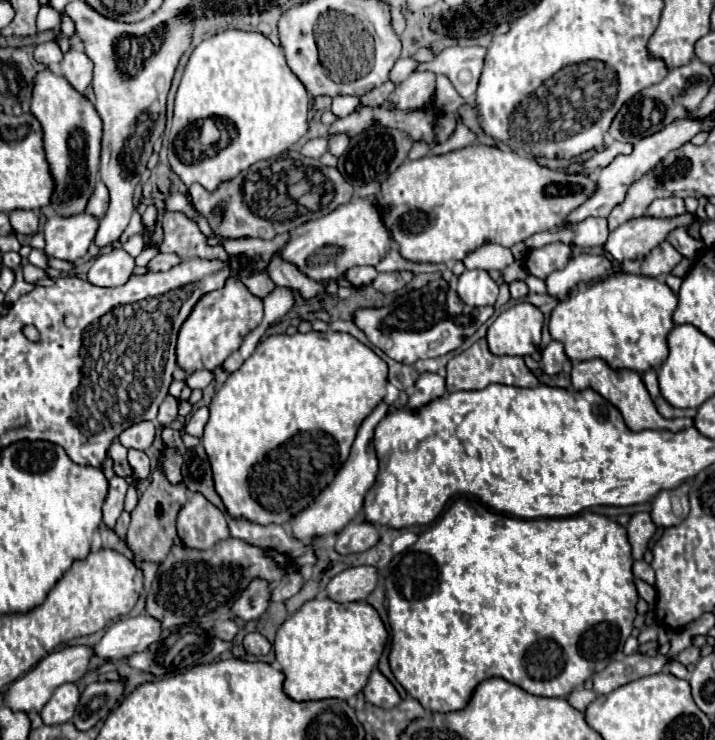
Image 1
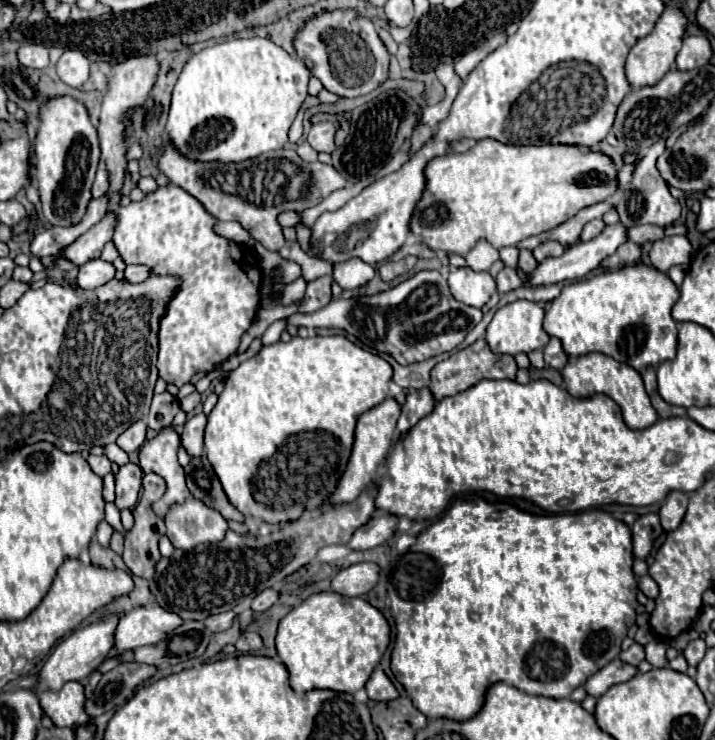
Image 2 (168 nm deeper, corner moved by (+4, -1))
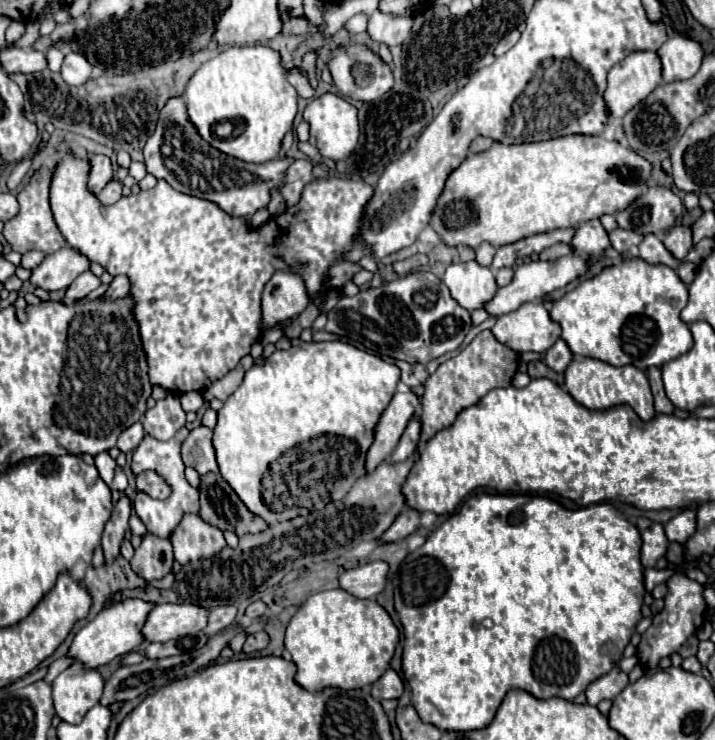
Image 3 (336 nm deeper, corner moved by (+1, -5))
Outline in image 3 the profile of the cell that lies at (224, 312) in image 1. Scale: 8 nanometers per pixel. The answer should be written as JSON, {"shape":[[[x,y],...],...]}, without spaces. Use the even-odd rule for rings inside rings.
{"shape":[[[71,151],[63,153],[49,185],[55,223],[65,241],[87,255],[89,261],[101,263],[111,275],[127,275],[131,279],[131,297],[137,303],[135,317],[139,317],[139,331],[143,333],[149,381],[175,395],[209,387],[227,375],[241,357],[249,355],[251,345],[261,335],[261,291],[277,269],[299,273],[309,295],[319,291],[325,269],[339,261],[341,251],[355,245],[353,239],[359,229],[363,205],[373,193],[373,187],[361,179],[331,177],[331,181],[311,181],[297,207],[269,219],[259,229],[247,229],[245,219],[223,213],[211,201],[179,193],[167,181],[159,181],[153,189],[139,195],[129,195],[129,207],[105,209],[87,189],[89,175],[75,171],[89,171],[89,159],[77,157]]]}

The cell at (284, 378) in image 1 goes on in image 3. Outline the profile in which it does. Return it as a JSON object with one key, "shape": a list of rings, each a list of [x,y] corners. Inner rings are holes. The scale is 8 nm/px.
{"shape":[[[329,341],[329,343],[299,343],[287,351],[277,349],[271,357],[265,359],[265,363],[261,365],[253,365],[247,373],[243,383],[237,387],[237,391],[233,395],[229,395],[229,399],[225,401],[225,405],[219,409],[219,419],[217,425],[213,429],[213,447],[215,447],[215,455],[217,455],[217,465],[219,471],[223,475],[223,479],[231,485],[231,489],[239,495],[239,499],[245,503],[245,507],[259,515],[263,521],[267,521],[269,525],[279,523],[279,521],[287,521],[293,519],[297,515],[309,515],[311,511],[321,511],[329,501],[343,497],[359,477],[363,477],[365,469],[365,453],[373,441],[373,427],[379,421],[383,409],[389,405],[395,387],[399,381],[399,369],[397,365],[391,365],[371,353],[359,351],[357,347],[343,343],[343,341]]]}

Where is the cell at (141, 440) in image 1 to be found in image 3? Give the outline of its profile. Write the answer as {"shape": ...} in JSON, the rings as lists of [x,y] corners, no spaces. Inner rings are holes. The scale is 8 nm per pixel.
{"shape":[[[135,423],[135,425],[131,425],[129,429],[125,429],[125,431],[119,435],[117,447],[119,447],[123,453],[135,451],[135,449],[137,449],[137,445],[143,441],[143,437],[145,437],[143,425],[141,425],[141,423]]]}

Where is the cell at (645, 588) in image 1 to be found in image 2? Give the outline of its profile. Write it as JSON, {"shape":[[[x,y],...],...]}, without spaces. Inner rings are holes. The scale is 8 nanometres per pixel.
{"shape":[[[642,577],[640,579],[640,589],[642,589],[642,593],[646,595],[646,597],[650,597],[650,599],[656,599],[658,597],[658,585],[656,585],[656,581],[652,579],[652,577]]]}

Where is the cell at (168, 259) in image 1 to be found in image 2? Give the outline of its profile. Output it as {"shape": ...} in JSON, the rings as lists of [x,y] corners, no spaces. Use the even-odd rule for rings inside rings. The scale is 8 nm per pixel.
{"shape":[[[126,265],[124,269],[124,279],[128,283],[142,283],[146,277],[150,277],[150,269],[144,265]]]}

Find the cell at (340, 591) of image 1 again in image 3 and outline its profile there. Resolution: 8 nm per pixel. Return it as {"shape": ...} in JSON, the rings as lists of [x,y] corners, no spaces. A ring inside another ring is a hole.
{"shape":[[[373,561],[355,569],[345,571],[339,577],[339,587],[353,597],[359,599],[371,599],[377,593],[385,589],[385,577],[387,577],[387,563],[385,561]]]}

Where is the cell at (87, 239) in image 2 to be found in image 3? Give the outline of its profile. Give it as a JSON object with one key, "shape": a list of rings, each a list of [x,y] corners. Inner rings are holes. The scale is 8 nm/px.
{"shape":[[[65,245],[59,251],[47,255],[43,263],[37,269],[33,269],[31,283],[45,291],[67,289],[73,283],[73,279],[87,271],[89,267],[91,261],[83,253]]]}

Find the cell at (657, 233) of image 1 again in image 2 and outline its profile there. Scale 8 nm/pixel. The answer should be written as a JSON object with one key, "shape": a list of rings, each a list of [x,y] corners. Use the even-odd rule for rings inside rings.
{"shape":[[[616,223],[616,225],[610,225],[606,227],[598,237],[594,237],[592,241],[586,241],[586,243],[576,243],[576,245],[570,245],[560,257],[548,257],[546,261],[538,263],[536,269],[530,273],[528,281],[524,283],[526,287],[536,287],[536,285],[552,285],[552,283],[562,283],[562,281],[572,281],[572,279],[582,279],[586,273],[594,271],[600,267],[602,259],[606,259],[606,255],[612,255],[622,243],[626,243],[628,237],[626,237],[626,227],[622,223]]]}

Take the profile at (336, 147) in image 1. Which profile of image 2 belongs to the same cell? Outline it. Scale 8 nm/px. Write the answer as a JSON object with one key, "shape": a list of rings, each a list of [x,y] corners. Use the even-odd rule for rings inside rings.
{"shape":[[[318,123],[312,125],[310,133],[308,133],[308,143],[316,149],[316,151],[326,151],[332,153],[334,147],[334,133],[336,133],[338,125],[336,123]]]}

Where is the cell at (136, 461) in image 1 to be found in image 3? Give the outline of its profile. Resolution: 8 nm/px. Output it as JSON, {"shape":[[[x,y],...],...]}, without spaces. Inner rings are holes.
{"shape":[[[123,493],[113,509],[111,519],[105,525],[105,533],[103,533],[105,561],[113,561],[119,555],[119,543],[123,541],[123,537],[129,529],[129,525],[127,525],[129,515],[131,515],[131,499]]]}

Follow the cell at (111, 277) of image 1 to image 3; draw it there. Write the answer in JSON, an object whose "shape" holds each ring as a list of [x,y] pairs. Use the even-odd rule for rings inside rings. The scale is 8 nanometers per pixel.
{"shape":[[[91,271],[81,273],[67,289],[67,299],[69,301],[79,301],[83,297],[87,297],[91,291],[95,291],[101,285],[101,279],[97,275],[93,275]]]}

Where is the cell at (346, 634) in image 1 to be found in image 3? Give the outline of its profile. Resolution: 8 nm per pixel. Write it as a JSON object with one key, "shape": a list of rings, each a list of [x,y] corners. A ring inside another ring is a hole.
{"shape":[[[343,589],[311,595],[291,617],[285,631],[285,649],[297,665],[295,681],[307,691],[325,687],[363,689],[375,683],[395,653],[399,631],[389,613],[371,599],[357,599]]]}

